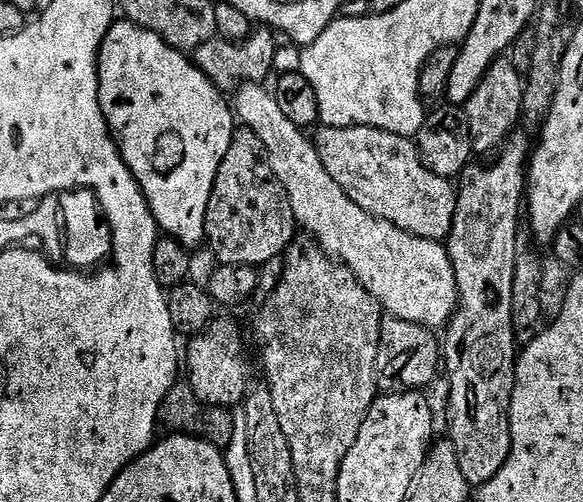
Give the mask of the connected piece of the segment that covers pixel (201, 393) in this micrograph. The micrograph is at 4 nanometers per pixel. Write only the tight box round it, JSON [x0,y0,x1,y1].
[186,320,252,407]

